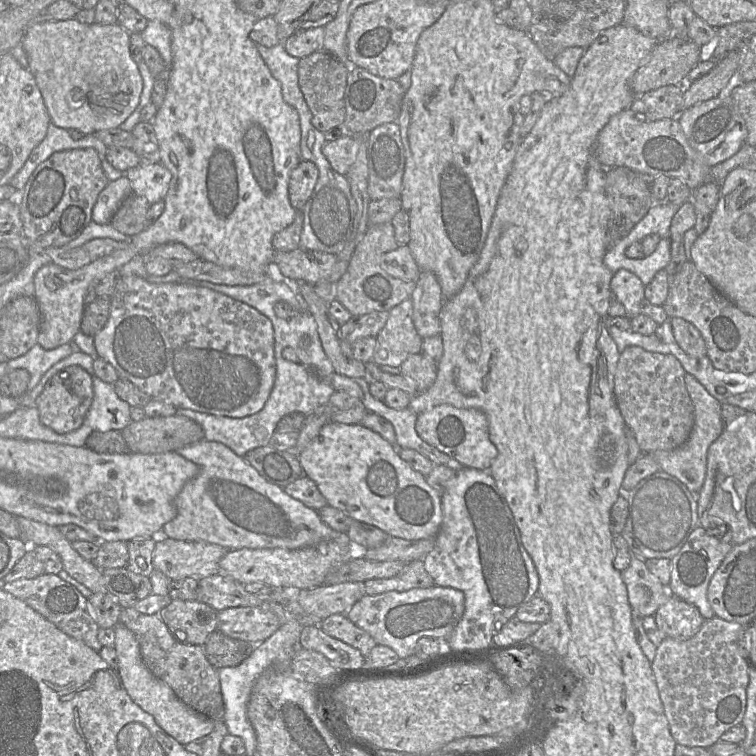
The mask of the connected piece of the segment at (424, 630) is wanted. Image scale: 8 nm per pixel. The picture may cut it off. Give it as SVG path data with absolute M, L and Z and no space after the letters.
M434 585L407 591L390 591L378 595L364 595L346 614L357 627L366 631L377 645L388 646L399 658L414 654L421 637L447 639L461 620L465 609L462 591Z

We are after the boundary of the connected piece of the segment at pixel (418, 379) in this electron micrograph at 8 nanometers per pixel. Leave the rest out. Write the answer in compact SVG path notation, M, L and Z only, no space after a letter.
M420 352L407 357L399 368L400 374L412 379L416 384L417 392L421 393L433 385L437 376L437 365L437 362Z

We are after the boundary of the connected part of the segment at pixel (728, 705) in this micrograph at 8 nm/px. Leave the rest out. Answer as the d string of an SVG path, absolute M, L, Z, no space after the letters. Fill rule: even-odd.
M719 617L705 620L701 629L688 640L666 637L656 648L656 656L651 662L659 695L663 703L670 733L677 744L688 747L710 748L720 741L720 737L734 726L742 724L747 705L749 667L746 653L741 655L739 640L748 625L727 621Z

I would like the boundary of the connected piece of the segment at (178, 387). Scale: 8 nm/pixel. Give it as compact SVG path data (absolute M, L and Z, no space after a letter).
M127 275L121 276L110 298L110 314L106 325L94 336L98 356L110 363L120 379L127 379L151 399L160 400L175 406L201 413L233 418L244 418L259 412L272 391L276 364L274 357L274 330L271 321L255 308L212 289L180 283L150 283L145 279Z

